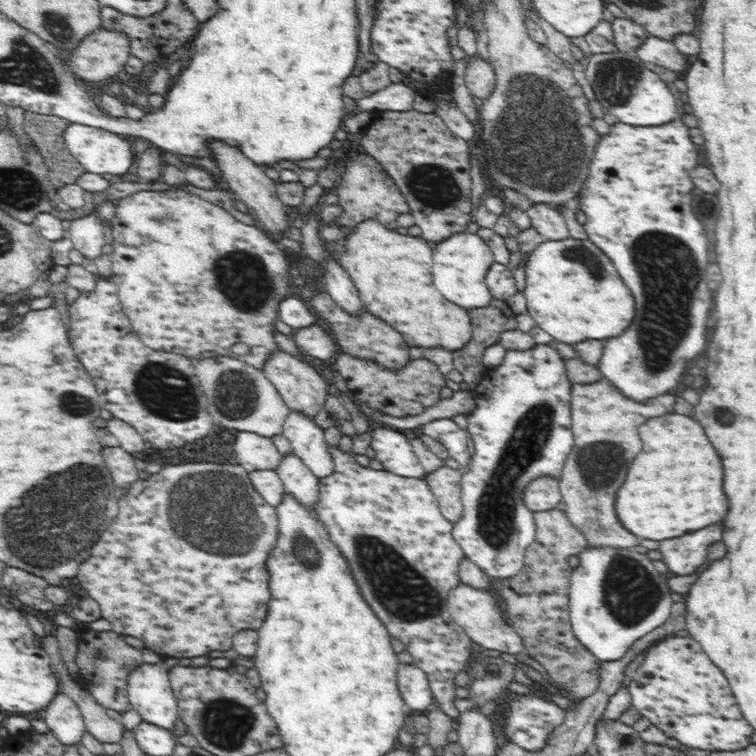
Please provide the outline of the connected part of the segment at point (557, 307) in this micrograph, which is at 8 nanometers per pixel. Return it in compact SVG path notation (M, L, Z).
M589 239L548 240L527 256L526 296L528 314L556 341L576 344L622 334L634 318L634 298L610 258Z

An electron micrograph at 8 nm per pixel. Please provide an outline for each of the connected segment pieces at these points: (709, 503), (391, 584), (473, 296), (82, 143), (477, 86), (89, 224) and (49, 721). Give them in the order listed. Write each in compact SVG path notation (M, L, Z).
M666 414L660 418L652 418L642 424L640 438L644 442L644 448L632 460L622 490L616 492L616 512L626 530L640 538L666 540L684 536L686 532L702 530L710 524L724 520L728 512L728 498L722 492L722 462L696 420L682 414Z
M329 446L328 450L334 459L335 471L330 476L319 479L319 498L315 506L317 519L324 524L330 539L346 556L364 600L384 622L390 636L398 638L406 645L415 665L420 667L428 677L433 700L456 725L461 713L454 706L454 698L457 697L454 672L450 672L448 668L442 668L442 664L438 664L434 658L428 658L428 652L424 648L418 648L422 642L432 644L432 640L438 640L438 636L430 632L426 640L426 638L420 638L414 630L408 632L408 624L412 624L410 620L418 620L422 624L422 618L440 616L440 612L446 612L451 616L446 606L447 596L449 590L461 582L459 566L464 557L462 548L452 536L453 524L442 514L440 505L425 479L398 476L384 469L374 470L358 465L352 453L343 452L337 446Z
M460 232L454 234L440 244L433 244L433 270L432 277L435 287L443 294L443 299L460 306L465 310L476 310L476 308L488 308L493 297L486 284L486 276L493 260L492 250L477 234Z
M71 122L63 130L63 140L72 156L88 171L96 174L122 175L128 172L135 152L131 143L122 135Z
M478 55L467 56L467 67L465 68L466 86L474 99L478 102L484 101L494 90L496 79L494 69L488 60L483 60Z
M97 211L92 215L74 219L67 236L72 241L73 248L84 256L86 263L93 263L104 252L102 250L106 245L104 223L98 217Z
M58 692L42 712L42 718L63 746L76 746L85 733L85 723L78 705L66 693Z

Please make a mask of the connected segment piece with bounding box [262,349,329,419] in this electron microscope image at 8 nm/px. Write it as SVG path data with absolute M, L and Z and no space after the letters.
M278 349L269 354L267 361L263 364L263 374L272 381L274 387L278 389L289 412L298 412L308 419L314 419L314 416L322 410L325 400L328 398L328 382L324 376L318 372L317 365L310 365L307 361L300 360L296 356Z

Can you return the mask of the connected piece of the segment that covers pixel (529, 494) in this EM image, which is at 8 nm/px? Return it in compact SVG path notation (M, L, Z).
M540 476L532 480L523 492L523 503L533 513L552 510L560 500L559 479L553 476Z

